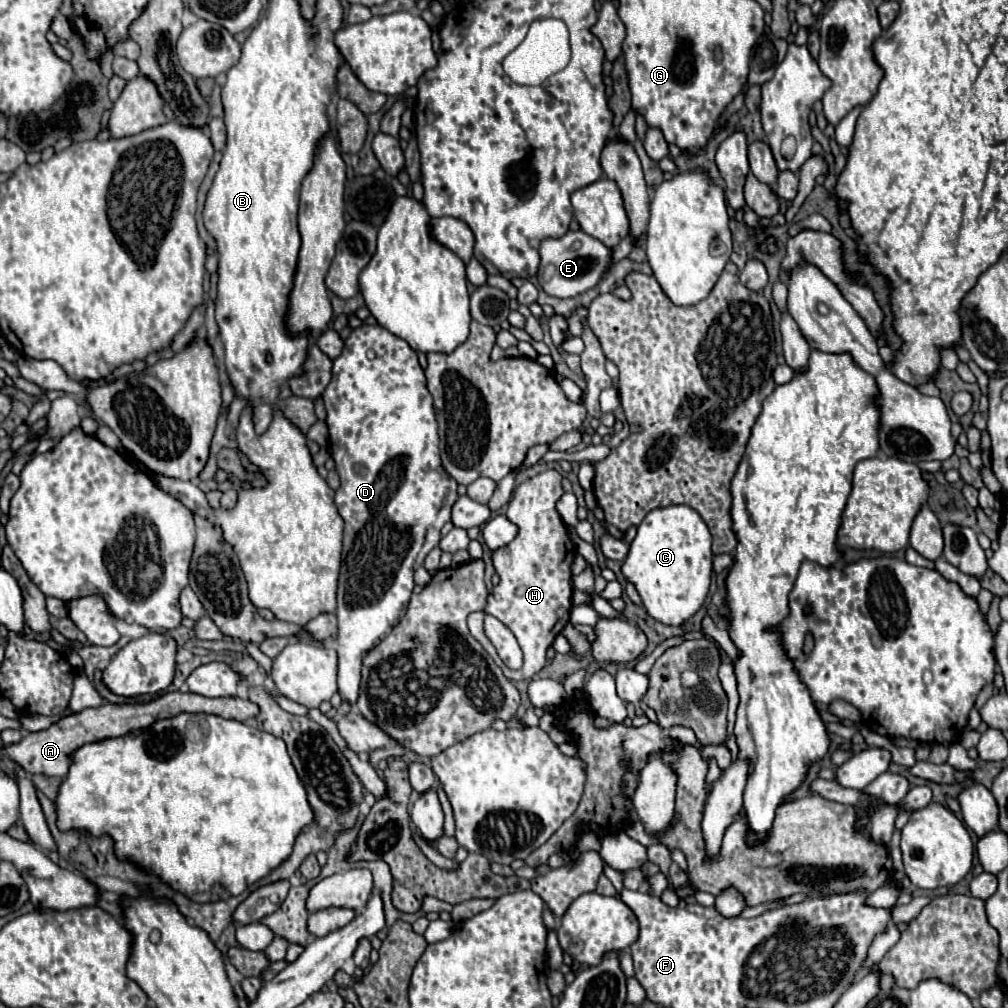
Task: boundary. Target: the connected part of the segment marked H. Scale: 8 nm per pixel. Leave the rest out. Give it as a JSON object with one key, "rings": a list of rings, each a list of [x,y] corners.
{"rings":[[[543,471],[541,475],[535,475],[527,481],[523,481],[511,495],[507,517],[519,527],[519,535],[505,547],[497,549],[493,553],[493,565],[499,573],[501,581],[499,585],[489,593],[487,605],[483,611],[475,611],[467,617],[467,625],[471,635],[481,643],[481,647],[493,657],[493,645],[484,634],[485,613],[491,613],[517,637],[525,663],[519,671],[509,671],[509,667],[503,665],[501,659],[495,659],[495,663],[501,667],[507,679],[521,681],[531,679],[545,667],[545,651],[553,643],[555,635],[561,633],[561,629],[569,621],[571,611],[571,563],[575,559],[575,547],[569,541],[565,523],[561,521],[555,503],[563,495],[561,487],[561,475],[557,471]]]}

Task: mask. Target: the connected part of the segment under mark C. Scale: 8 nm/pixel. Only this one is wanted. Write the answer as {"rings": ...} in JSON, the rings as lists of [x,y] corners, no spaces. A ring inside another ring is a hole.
{"rings":[[[671,505],[651,511],[641,521],[621,571],[635,585],[645,611],[655,621],[681,625],[699,611],[707,597],[713,571],[711,563],[711,533],[699,513],[687,505]]]}

